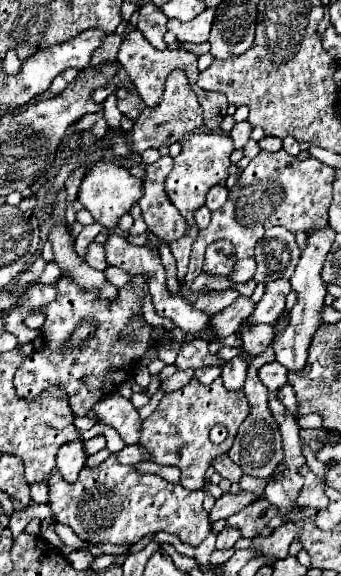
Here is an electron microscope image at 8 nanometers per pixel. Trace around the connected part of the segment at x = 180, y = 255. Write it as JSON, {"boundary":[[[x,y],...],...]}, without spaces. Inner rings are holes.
{"boundary":[[[192,134],[184,144],[182,144],[182,152],[174,158],[176,166],[172,168],[172,172],[166,178],[166,192],[170,202],[180,210],[180,214],[186,218],[188,222],[188,234],[176,242],[170,244],[170,250],[178,262],[178,280],[182,280],[186,276],[186,268],[188,268],[188,256],[190,256],[190,246],[194,242],[194,236],[198,234],[198,226],[194,224],[194,210],[198,210],[200,206],[204,206],[204,198],[206,192],[218,184],[220,180],[228,178],[228,168],[230,168],[230,154],[234,152],[234,144],[230,140],[228,134]]]}

